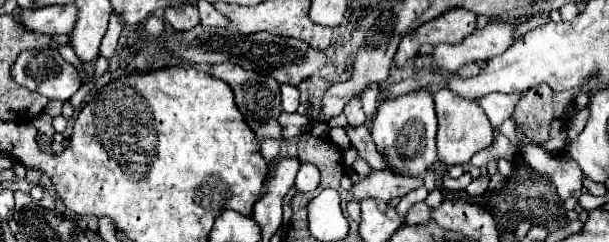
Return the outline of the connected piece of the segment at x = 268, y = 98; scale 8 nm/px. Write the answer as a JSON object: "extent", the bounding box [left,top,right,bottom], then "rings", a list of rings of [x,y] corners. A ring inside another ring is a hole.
{"extent":[212,61,282,139],"rings":[[[230,61],[212,65],[212,77],[222,79],[224,83],[230,85],[230,89],[234,91],[234,99],[236,99],[240,113],[244,115],[246,123],[250,125],[250,129],[256,133],[258,139],[264,139],[264,137],[278,139],[278,131],[282,131],[282,127],[278,127],[276,119],[278,119],[282,107],[280,107],[280,85],[274,79],[270,79],[266,75],[258,75],[256,71],[242,69]]]}

